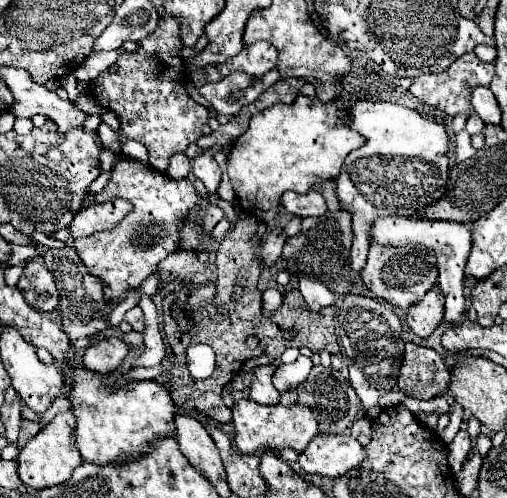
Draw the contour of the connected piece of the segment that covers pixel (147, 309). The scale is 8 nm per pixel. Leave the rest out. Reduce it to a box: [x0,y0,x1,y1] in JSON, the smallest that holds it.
[134,294,166,366]

